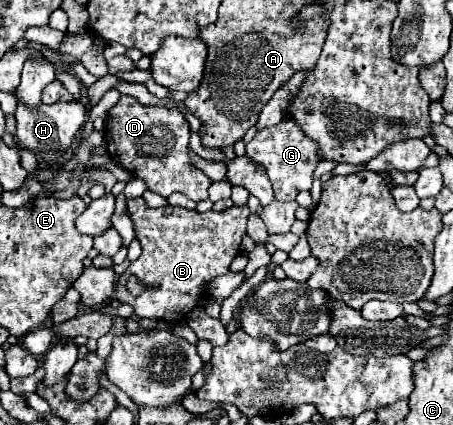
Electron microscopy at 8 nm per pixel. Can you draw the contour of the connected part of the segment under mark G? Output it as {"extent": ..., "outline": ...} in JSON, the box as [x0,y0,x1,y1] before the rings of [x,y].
{"extent":[247,118,321,202],"outline":[[[285,118],[281,124],[273,128],[263,128],[255,134],[255,138],[247,144],[247,156],[267,170],[267,176],[273,182],[275,198],[281,202],[295,200],[295,196],[301,190],[311,190],[313,184],[313,172],[321,160],[317,154],[318,144],[316,141],[305,136],[301,128],[297,128],[297,122],[293,118]]]}

